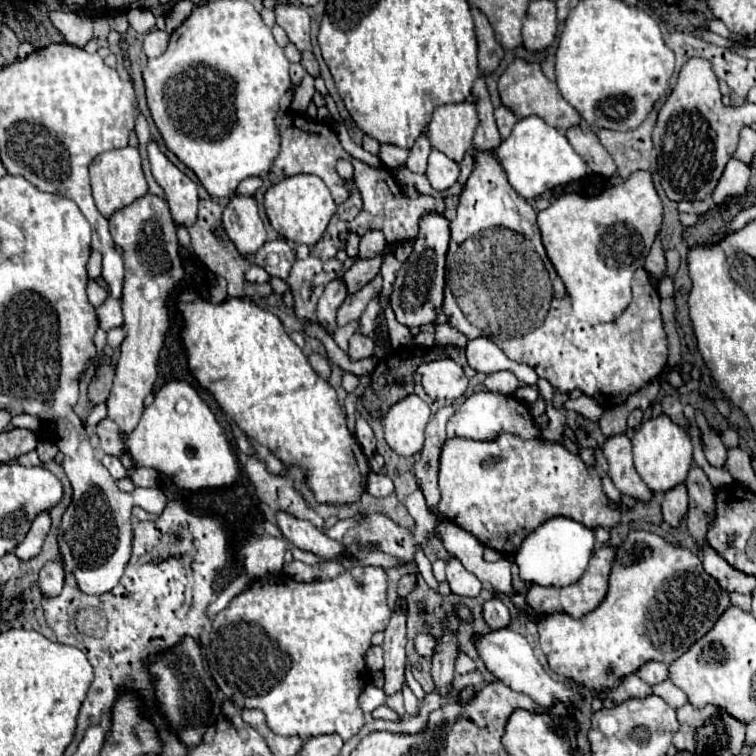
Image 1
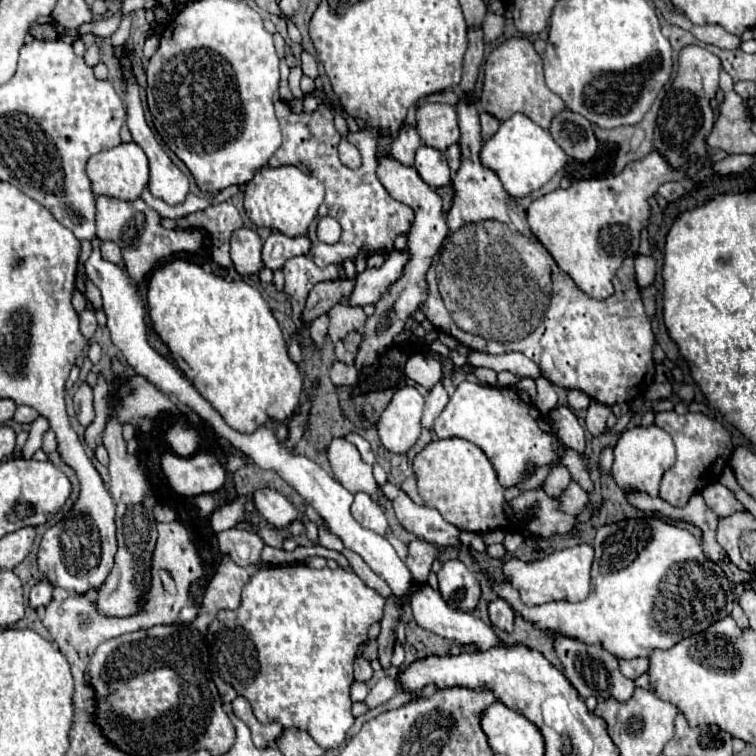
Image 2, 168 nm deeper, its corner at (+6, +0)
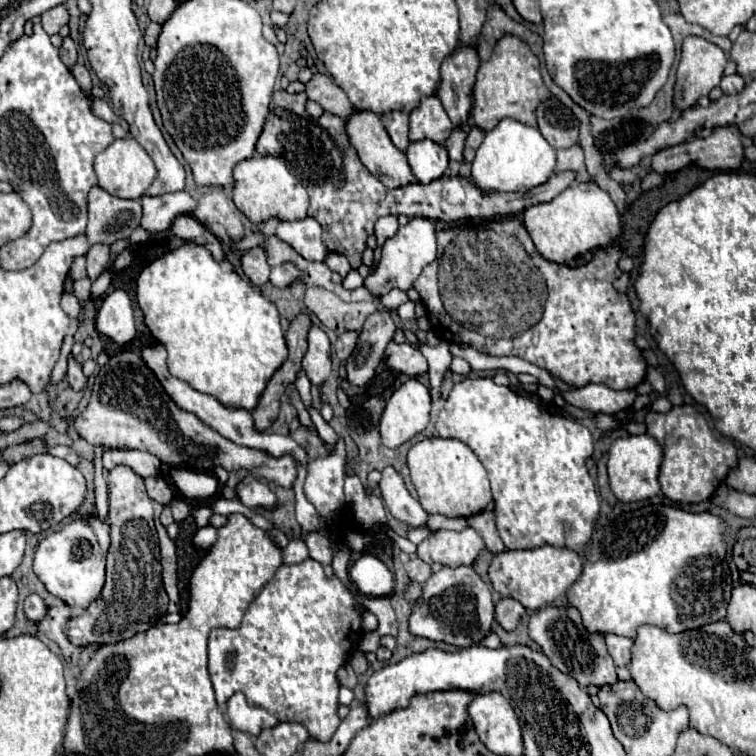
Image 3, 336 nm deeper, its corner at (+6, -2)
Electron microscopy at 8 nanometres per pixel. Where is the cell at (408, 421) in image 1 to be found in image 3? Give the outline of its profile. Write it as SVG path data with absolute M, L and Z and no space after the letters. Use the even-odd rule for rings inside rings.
M411 377L391 395L385 405L379 423L383 445L393 449L421 433L429 423L429 411L429 387Z

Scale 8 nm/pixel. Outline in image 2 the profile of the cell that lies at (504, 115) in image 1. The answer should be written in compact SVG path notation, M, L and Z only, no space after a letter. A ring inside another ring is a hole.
M483 111L479 115L479 119L481 119L481 135L483 135L483 139L491 139L497 133L501 121L497 117L493 117L491 113L487 113L487 111Z

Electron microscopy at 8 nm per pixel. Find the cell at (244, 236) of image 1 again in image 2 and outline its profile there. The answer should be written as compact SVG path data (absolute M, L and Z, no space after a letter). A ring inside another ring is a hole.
M247 227L233 231L231 237L231 261L239 275L253 275L263 267L261 261L261 237Z

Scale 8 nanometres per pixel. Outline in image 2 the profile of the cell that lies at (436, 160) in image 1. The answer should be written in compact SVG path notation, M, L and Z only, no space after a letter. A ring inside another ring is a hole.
M427 145L419 147L415 157L415 169L421 175L421 179L433 189L449 185L449 165L443 153L433 147Z

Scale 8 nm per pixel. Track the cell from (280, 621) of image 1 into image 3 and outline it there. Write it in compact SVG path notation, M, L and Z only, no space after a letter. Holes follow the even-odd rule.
M311 557L295 565L283 565L249 605L239 629L213 629L209 635L209 675L219 709L225 713L227 699L235 691L241 691L253 707L271 711L279 721L301 723L307 727L309 735L319 741L329 741L339 727L337 669L347 661L359 637L361 611L363 607L343 583L337 577L327 579L321 563Z

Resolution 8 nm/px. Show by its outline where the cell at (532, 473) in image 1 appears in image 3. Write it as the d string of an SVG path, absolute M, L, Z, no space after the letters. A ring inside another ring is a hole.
M425 437L407 453L407 467L417 489L419 503L427 513L441 513L445 517L469 517L483 511L491 503L491 487L487 471L477 455L459 439Z

